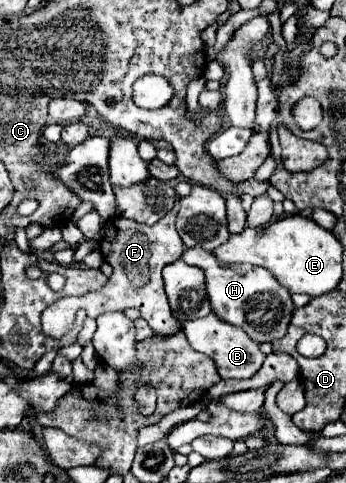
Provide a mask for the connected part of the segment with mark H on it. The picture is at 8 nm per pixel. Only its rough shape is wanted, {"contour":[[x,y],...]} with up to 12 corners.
{"contour":[[202,247],[216,317],[258,343],[286,335],[294,305],[270,271],[220,263]]}

